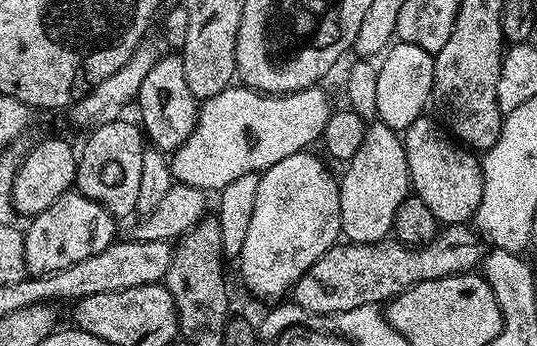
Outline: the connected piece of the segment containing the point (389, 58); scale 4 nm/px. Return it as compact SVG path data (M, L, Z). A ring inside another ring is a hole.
M399 41L383 52L378 63L378 101L375 114L379 122L403 133L416 118L423 116L432 98L435 58L426 49Z

